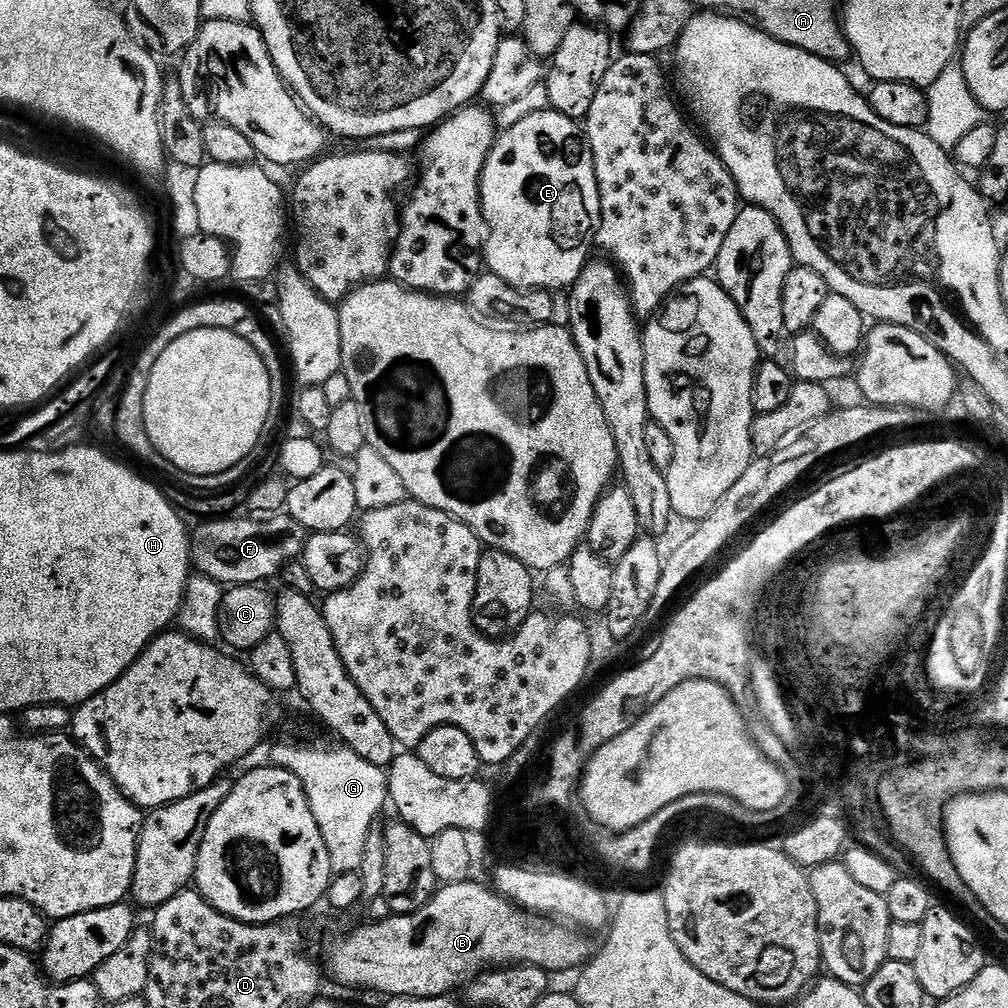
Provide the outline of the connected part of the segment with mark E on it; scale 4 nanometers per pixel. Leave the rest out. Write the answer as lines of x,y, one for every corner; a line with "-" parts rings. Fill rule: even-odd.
551,110
532,112
529,116
522,117
505,136
504,133
497,135
496,142
492,146
492,152
486,163
484,163
484,173
480,179
480,201
484,207
484,221
488,224
488,235
484,241
484,262
487,271
493,272
495,276
506,282
510,282
510,286
515,288
525,290
571,289
577,278
582,274
582,270
590,263
596,230
600,226
600,191
598,190
598,178
594,170
594,158
592,157
591,148
586,143
585,133
577,121

